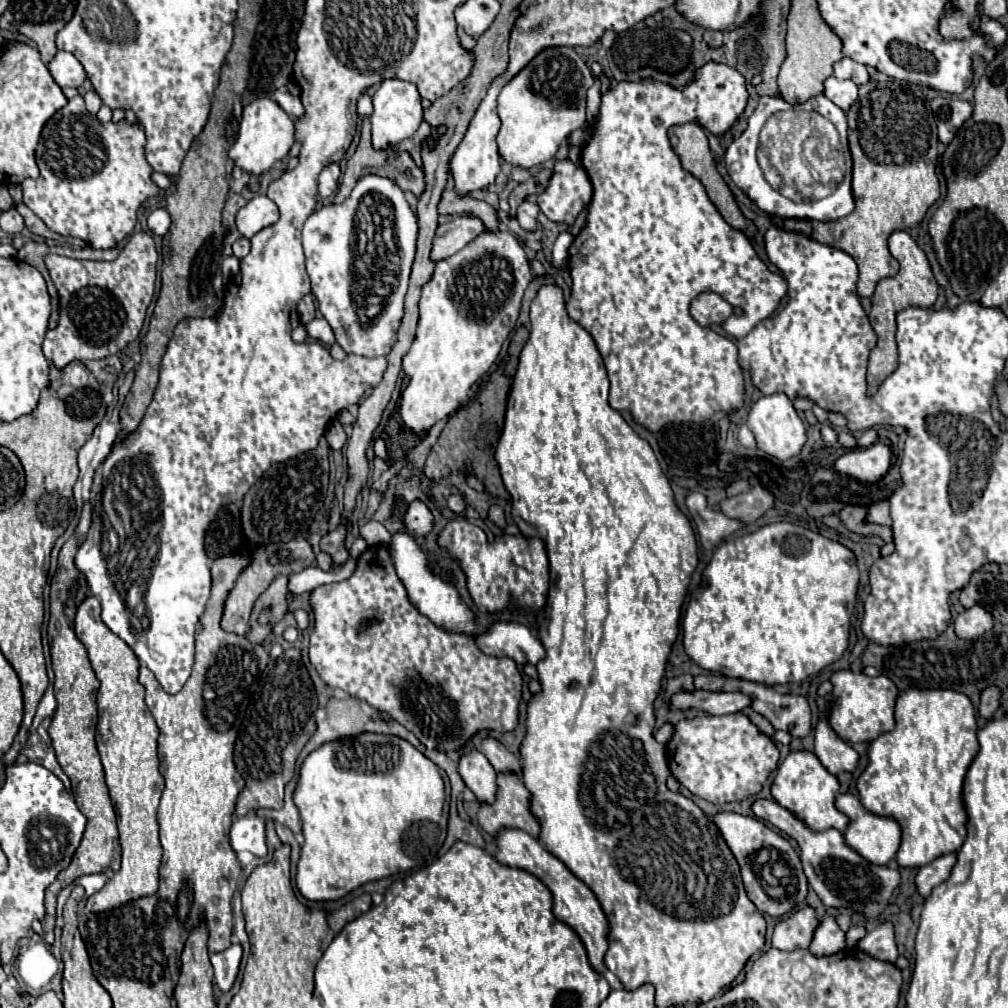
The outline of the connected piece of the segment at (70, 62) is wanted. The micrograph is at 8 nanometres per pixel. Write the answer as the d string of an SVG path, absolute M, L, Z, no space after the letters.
M58 51L48 63L48 69L60 87L80 87L86 79L82 63L68 51Z

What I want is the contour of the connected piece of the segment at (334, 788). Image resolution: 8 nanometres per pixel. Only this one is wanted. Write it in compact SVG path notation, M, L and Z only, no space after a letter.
M364 733L312 751L300 767L294 803L300 811L306 839L300 851L296 885L310 901L336 901L368 881L430 865L446 839L442 771L408 741L394 735Z

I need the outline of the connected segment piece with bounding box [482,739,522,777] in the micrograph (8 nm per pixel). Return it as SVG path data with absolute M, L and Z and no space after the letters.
M486 739L482 743L482 753L488 757L492 767L498 773L512 773L522 777L522 763L516 755L512 755L508 749L504 749L496 739Z

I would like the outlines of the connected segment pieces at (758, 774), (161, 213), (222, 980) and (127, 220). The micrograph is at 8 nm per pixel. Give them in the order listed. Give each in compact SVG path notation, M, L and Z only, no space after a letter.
M742 713L698 715L676 723L676 733L666 745L672 775L692 793L706 801L724 805L756 795L778 765L778 749Z
M154 209L148 215L148 227L156 233L156 235L166 235L170 229L170 215L166 209Z
M238 943L230 945L220 953L210 955L210 961L214 967L214 981L222 991L228 991L232 987L240 967L240 959L242 959L242 947Z
M76 95L74 99L68 101L66 107L62 107L60 111L56 111L48 123L44 125L42 129L42 135L40 135L40 143L38 143L38 149L36 149L36 163L38 163L38 169L40 169L40 177L38 179L24 179L22 181L22 193L24 193L24 203L44 221L44 225L58 233L58 235L64 235L64 237L78 237L82 241L86 241L90 247L94 249L108 249L108 247L114 247L118 245L126 235L132 233L134 225L136 225L136 215L138 215L138 209L140 205L152 197L152 195L158 195L158 185L152 181L152 169L144 157L144 147L146 147L146 133L144 133L144 127L136 121L136 123L128 123L126 119L114 123L114 121L108 121L108 123L100 123L96 117L92 117L86 107L84 107L84 99L80 95Z

